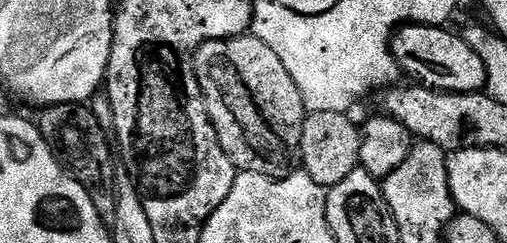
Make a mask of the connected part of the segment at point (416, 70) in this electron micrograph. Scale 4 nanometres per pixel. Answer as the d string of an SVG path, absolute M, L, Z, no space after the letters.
M423 25L405 26L394 43L394 54L403 74L413 75L416 78L413 80L417 84L438 91L466 93L467 95L483 92L488 85L488 73L482 57L478 57L478 53L470 49L463 34L456 32L455 35L454 32L448 30L452 29Z

